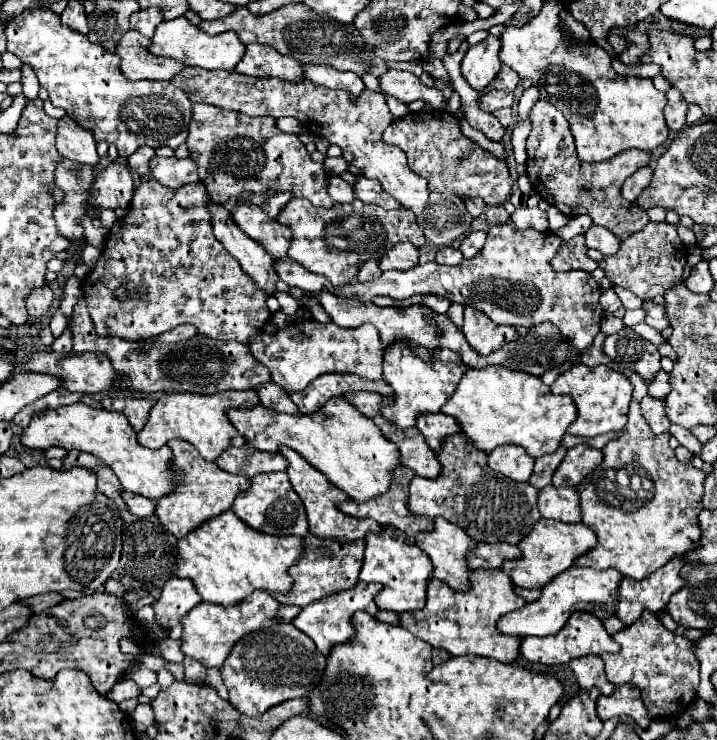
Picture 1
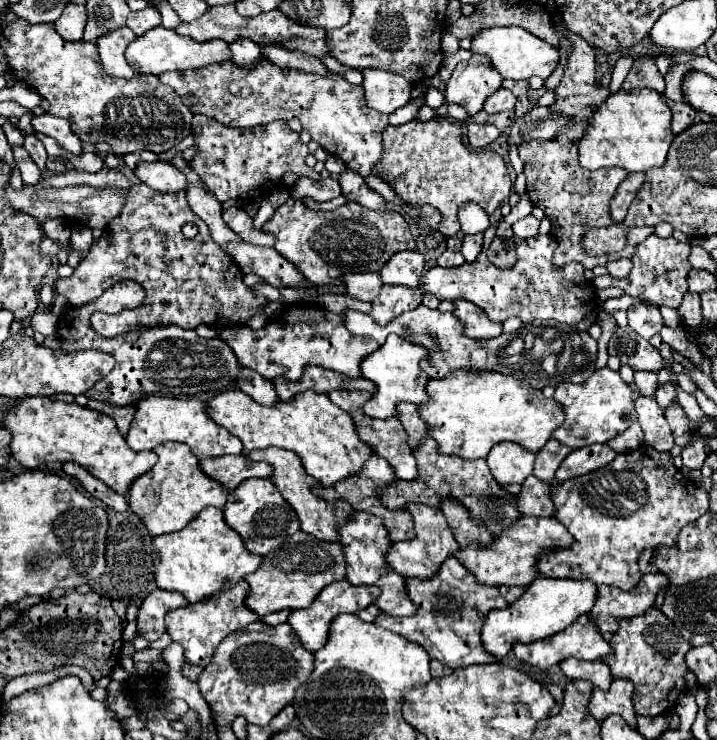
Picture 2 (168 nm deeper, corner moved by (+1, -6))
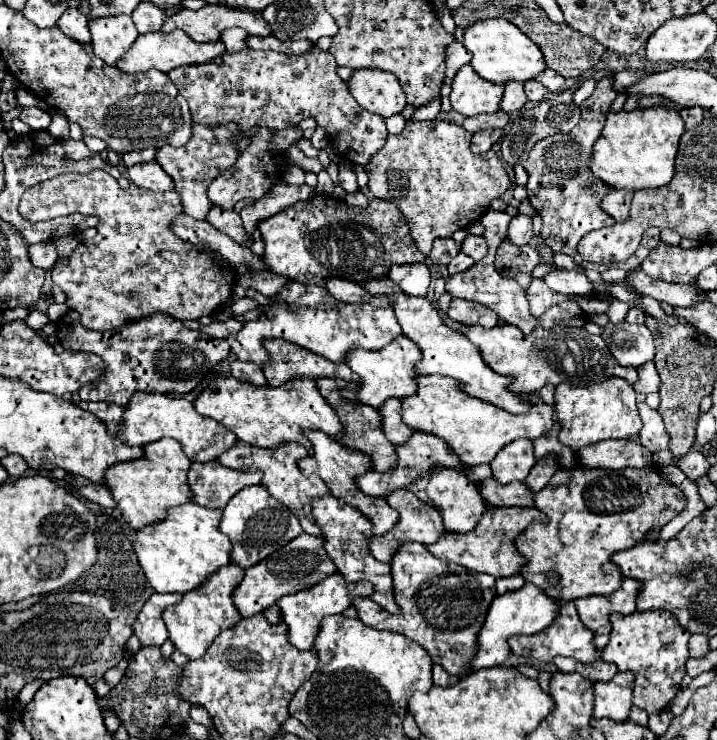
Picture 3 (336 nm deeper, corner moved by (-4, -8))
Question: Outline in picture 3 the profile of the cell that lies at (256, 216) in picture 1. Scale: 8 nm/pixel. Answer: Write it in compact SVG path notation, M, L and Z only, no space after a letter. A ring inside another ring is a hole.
M213 205L211 211L209 211L209 215L207 215L207 221L213 227L217 227L221 233L225 233L231 239L235 239L237 243L251 241L251 235L245 231L245 227L241 223L241 217L235 211L225 211L225 209Z

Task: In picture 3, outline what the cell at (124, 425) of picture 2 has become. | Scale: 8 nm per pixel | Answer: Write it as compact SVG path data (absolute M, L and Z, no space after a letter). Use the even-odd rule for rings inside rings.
M81 403L79 407L83 407L83 409L91 411L91 413L93 413L93 415L97 415L101 421L105 421L109 435L117 437L125 407L121 407L121 405L115 405L115 403Z

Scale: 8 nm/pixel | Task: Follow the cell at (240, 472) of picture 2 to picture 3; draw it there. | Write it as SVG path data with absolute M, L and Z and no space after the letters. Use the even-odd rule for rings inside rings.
M217 461L193 463L189 469L189 485L195 493L193 503L223 509L229 499L247 485L261 483L261 471L233 471Z

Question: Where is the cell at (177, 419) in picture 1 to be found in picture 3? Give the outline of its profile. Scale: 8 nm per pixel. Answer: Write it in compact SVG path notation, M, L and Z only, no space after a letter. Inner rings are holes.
M137 393L137 395L133 395L129 405L125 407L119 439L125 445L141 445L143 447L143 445L149 445L149 443L159 441L163 437L177 439L183 445L185 455L191 461L199 461L199 463L215 461L217 455L221 455L221 451L227 451L229 447L233 447L233 443L239 441L233 435L233 431L229 431L227 427L223 427L215 419L199 415L195 411L193 403L187 401L187 399L155 395L155 393Z

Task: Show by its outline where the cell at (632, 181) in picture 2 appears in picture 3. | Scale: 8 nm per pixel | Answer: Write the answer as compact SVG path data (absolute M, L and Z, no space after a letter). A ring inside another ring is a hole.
M611 189L605 199L601 201L601 207L617 221L621 223L621 219L629 219L629 205L631 205L633 193L631 191L617 191Z

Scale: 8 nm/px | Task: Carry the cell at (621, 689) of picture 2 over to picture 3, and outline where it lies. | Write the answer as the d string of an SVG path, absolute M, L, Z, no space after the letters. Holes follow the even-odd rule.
M617 673L609 683L595 683L595 707L593 717L597 719L613 719L613 721L625 721L629 717L631 709L631 693L633 693L633 675Z

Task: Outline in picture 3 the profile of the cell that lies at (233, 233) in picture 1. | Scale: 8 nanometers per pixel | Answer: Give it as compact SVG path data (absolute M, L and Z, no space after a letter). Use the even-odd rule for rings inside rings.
M233 123L225 125L225 127L217 127L217 129L209 129L209 127L203 127L203 125L193 125L193 137L189 139L189 143L185 147L175 149L171 145L165 145L165 147L157 149L157 163L175 181L175 189L181 195L183 211L187 215L191 215L195 219L205 219L205 215L209 213L211 201L205 195L207 185L219 175L219 167L231 167L235 163L237 155L239 155L235 145L229 143L235 131L239 131L239 129Z

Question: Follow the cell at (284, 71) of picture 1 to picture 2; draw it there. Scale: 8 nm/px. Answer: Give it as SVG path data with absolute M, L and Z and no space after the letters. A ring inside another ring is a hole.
M238 39L238 41L230 43L230 51L232 51L232 61L236 61L236 65L242 65L246 69L250 69L256 59L264 57L260 53L258 45L248 39Z

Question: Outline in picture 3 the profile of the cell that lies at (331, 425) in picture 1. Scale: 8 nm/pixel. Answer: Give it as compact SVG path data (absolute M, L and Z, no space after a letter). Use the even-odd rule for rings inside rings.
M219 375L199 395L195 409L203 417L223 423L241 441L261 449L273 449L281 443L299 443L313 455L313 447L309 447L305 431L323 431L333 439L343 435L341 421L333 407L329 407L327 399L319 393L315 379L305 377L293 379L281 387L255 387L235 379L233 375Z

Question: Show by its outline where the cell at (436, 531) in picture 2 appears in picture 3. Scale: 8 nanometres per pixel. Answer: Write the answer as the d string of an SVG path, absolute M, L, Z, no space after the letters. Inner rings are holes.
M407 489L393 491L393 493L387 497L387 503L389 503L393 509L399 511L401 519L399 519L399 523L397 523L389 533L385 533L385 535L381 535L381 537L373 537L373 539L369 541L371 555L373 555L377 561L381 561L381 563L391 563L391 561L393 561L393 555L397 553L397 549L399 549L403 543L419 541L419 543L423 543L423 545L431 545L431 543L435 543L441 535L447 533L447 531L445 531L445 525L441 523L439 511L437 511L433 505L423 503L421 499L417 499L411 491L407 491ZM373 545L375 545L375 553L373 553Z

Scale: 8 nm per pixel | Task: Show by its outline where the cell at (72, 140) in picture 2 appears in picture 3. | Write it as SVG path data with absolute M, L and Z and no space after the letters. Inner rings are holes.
M23 107L19 119L25 121L33 131L47 131L51 123L51 115L39 107Z

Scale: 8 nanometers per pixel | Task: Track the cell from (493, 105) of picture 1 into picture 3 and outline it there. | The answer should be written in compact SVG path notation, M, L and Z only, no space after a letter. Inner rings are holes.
M511 81L511 83L505 83L505 93L503 93L499 109L505 113L515 113L525 105L525 101L527 101L527 97L523 91L523 83Z

